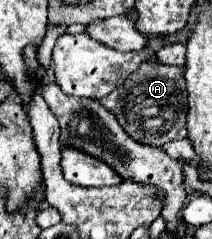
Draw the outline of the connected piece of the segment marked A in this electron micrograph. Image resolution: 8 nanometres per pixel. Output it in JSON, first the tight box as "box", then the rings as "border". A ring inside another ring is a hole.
{"box":[99,61,187,147],"border":[[[155,61],[143,63],[127,81],[109,93],[109,97],[103,97],[99,101],[103,107],[107,107],[117,121],[123,125],[123,129],[139,143],[161,147],[175,139],[187,137],[187,89],[185,89],[185,67],[169,67],[159,65]]]}

